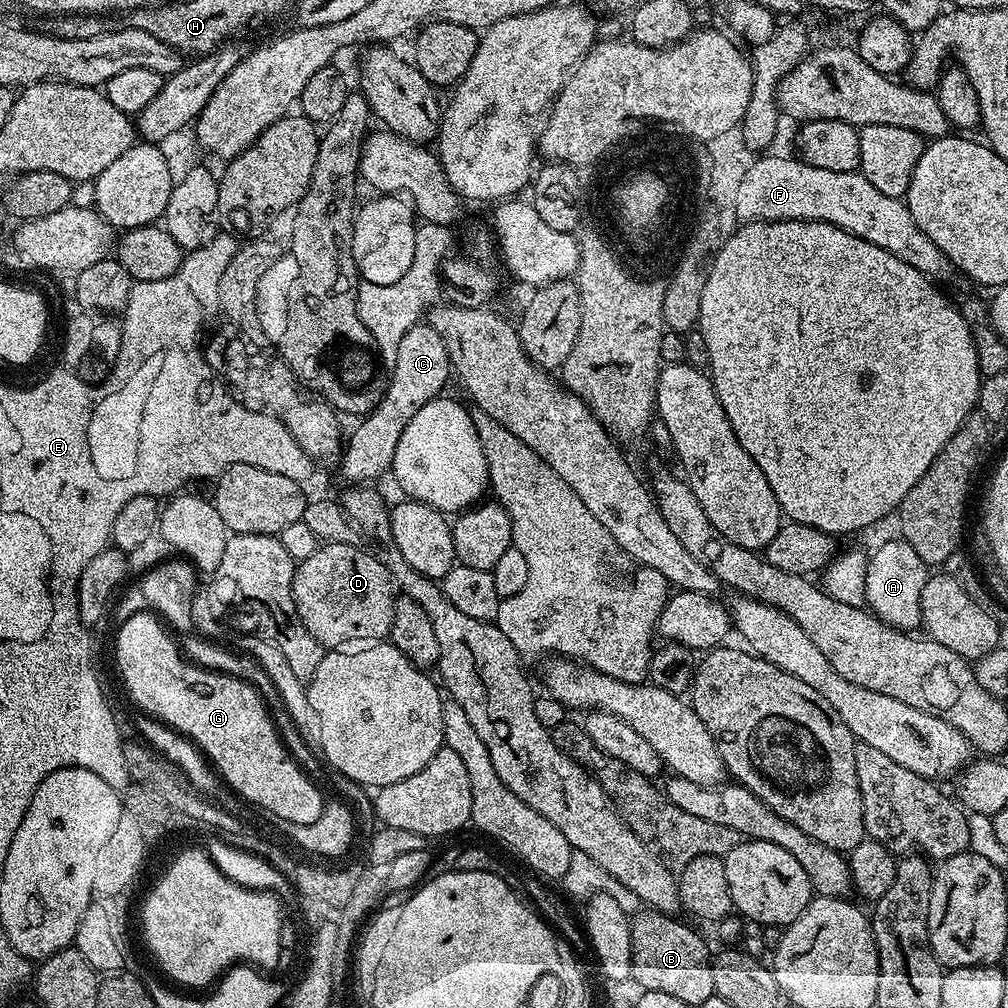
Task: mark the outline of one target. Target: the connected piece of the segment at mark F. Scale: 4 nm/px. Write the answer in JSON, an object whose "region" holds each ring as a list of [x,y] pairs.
{"region":[[[772,154],[761,155],[764,156],[761,160],[760,157],[753,159],[752,165],[742,178],[742,184],[738,189],[737,221],[817,220],[826,222],[862,238],[866,242],[874,242],[874,246],[882,246],[882,250],[902,258],[902,262],[914,266],[914,270],[918,270],[933,282],[948,280],[951,276],[957,275],[957,270],[950,262],[950,258],[946,258],[946,254],[942,254],[942,250],[938,250],[938,246],[934,246],[934,242],[930,242],[930,238],[926,238],[926,234],[922,234],[918,222],[914,222],[907,203],[901,197],[882,194],[882,190],[870,186],[870,182],[859,171],[818,170],[791,155],[789,155],[790,157],[768,155]]]}

